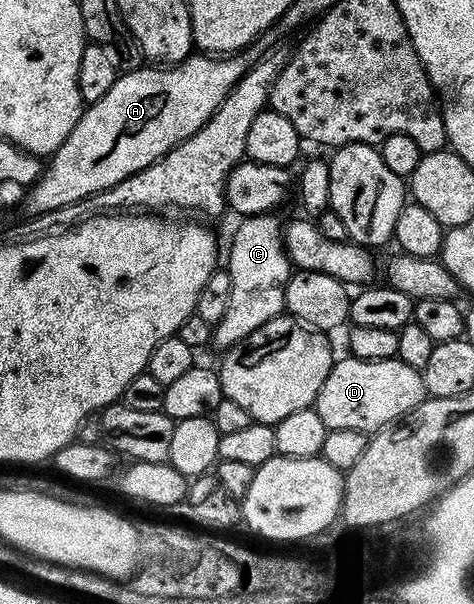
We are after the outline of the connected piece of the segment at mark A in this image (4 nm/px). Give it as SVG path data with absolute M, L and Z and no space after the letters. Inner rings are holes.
M192 54L180 64L135 68L124 76L123 73L116 75L113 86L109 87L105 96L84 107L69 138L65 138L63 145L46 161L39 179L26 189L27 197L23 200L27 207L26 215L40 216L49 210L75 204L86 196L96 196L98 192L109 190L109 186L117 186L117 182L145 170L145 166L160 160L169 150L185 142L185 138L193 138L193 134L209 122L217 106L225 102L235 83L252 63L252 57L247 57L247 54Z

